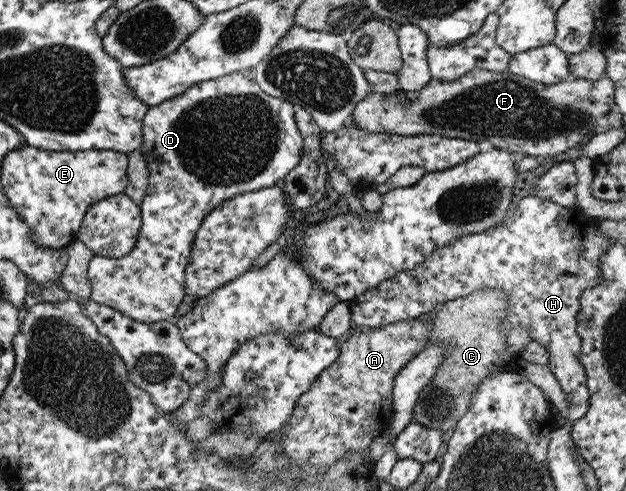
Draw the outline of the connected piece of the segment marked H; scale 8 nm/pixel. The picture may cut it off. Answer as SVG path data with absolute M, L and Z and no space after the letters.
M524 197L520 203L518 203L518 209L512 213L508 213L508 217L502 220L498 225L482 232L481 234L468 234L466 236L458 237L454 242L442 246L438 251L434 252L429 258L426 258L424 262L414 266L414 268L409 270L400 270L390 277L386 281L378 283L376 287L369 289L367 292L358 295L353 301L351 301L350 311L352 314L352 321L359 327L372 328L390 325L390 323L398 323L402 321L408 321L420 317L424 313L432 311L438 303L446 303L470 295L476 291L484 291L486 289L494 289L504 291L508 295L508 308L506 308L506 320L504 320L504 326L502 326L502 333L508 336L508 332L512 329L524 329L530 333L531 341L537 342L548 349L549 363L548 366L551 368L552 373L558 379L562 391L566 393L566 401L568 401L567 407L567 418L565 419L568 424L576 422L581 419L584 415L587 415L588 408L590 408L590 394L588 394L588 386L586 386L586 372L584 366L580 363L581 355L581 339L578 337L578 332L576 331L576 315L580 311L580 295L582 291L590 289L590 287L596 287L600 281L602 281L602 268L600 267L600 255L606 253L606 249L610 247L610 238L604 236L600 230L598 230L599 221L594 221L592 218L588 217L586 213L579 211L576 206L562 207L557 203L554 203L548 199L542 197Z

